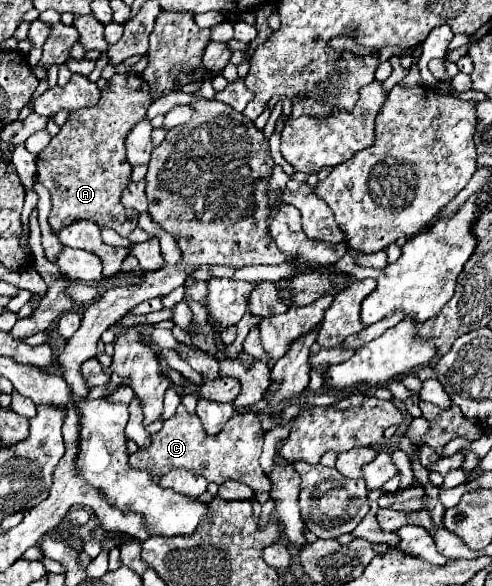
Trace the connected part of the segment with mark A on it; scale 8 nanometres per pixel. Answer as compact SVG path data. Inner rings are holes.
M122 73L110 79L110 85L102 89L102 97L94 107L70 113L60 133L54 135L48 147L38 155L38 175L52 197L52 213L48 217L52 229L58 231L72 221L88 219L100 227L106 225L114 229L120 237L128 237L136 227L138 213L120 203L120 195L132 173L126 161L124 141L132 125L146 119L152 101L150 85L142 81L142 77Z

